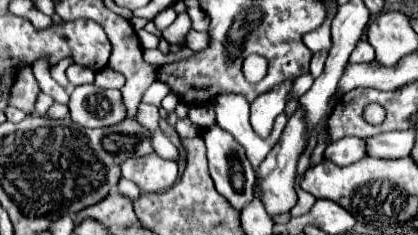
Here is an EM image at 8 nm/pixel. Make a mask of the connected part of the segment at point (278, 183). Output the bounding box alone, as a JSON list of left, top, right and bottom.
[258,106,306,214]

